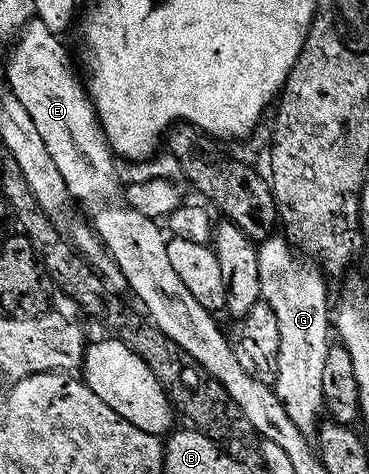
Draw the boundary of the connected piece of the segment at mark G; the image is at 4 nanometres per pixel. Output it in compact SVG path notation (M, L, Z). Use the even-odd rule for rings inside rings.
M273 234L261 241L256 252L260 296L274 310L278 321L278 362L272 389L294 426L310 440L317 435L322 416L322 373L330 343L328 334L330 336L332 332L327 279L325 273L313 261L300 262L279 234Z

